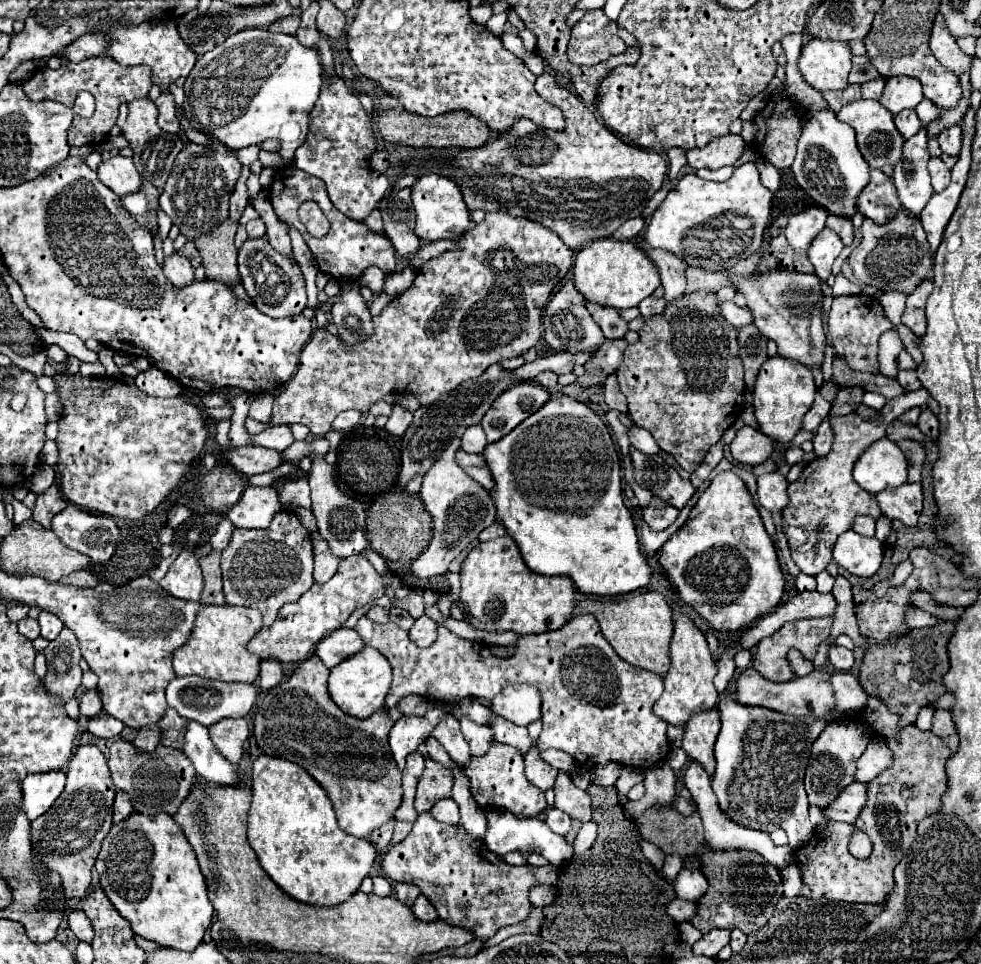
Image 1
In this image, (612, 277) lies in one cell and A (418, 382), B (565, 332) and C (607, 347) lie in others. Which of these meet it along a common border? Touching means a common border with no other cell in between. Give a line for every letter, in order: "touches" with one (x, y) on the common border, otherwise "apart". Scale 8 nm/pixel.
A: touches (572, 263)
B: touches (577, 288)
C: apart

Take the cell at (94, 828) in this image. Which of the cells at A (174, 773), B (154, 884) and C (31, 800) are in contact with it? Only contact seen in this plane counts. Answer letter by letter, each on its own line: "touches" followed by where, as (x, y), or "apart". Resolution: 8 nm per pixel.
A: touches (110, 772)
B: touches (100, 848)
C: touches (56, 798)

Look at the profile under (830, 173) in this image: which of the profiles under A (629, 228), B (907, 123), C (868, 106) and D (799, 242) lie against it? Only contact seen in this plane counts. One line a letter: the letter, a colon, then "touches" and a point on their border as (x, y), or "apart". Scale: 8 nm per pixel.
A: apart
B: apart
C: touches (855, 139)
D: touches (821, 206)

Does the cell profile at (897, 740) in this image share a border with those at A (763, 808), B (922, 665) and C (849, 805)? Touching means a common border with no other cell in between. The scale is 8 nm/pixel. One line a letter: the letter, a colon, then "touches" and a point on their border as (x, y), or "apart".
A: touches (804, 842)
B: touches (891, 711)
C: touches (863, 803)

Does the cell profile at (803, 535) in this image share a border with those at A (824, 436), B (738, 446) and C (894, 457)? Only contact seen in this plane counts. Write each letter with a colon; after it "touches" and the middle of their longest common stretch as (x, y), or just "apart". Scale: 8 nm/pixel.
A: touches (832, 438)
B: apart
C: touches (856, 462)

